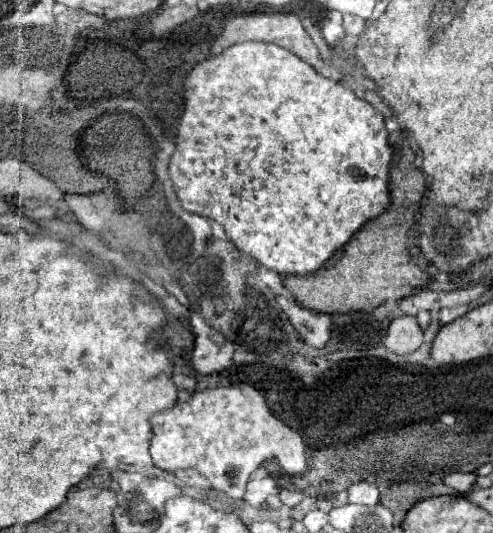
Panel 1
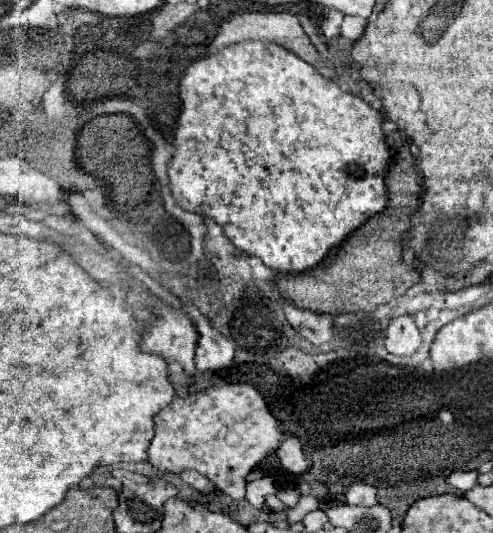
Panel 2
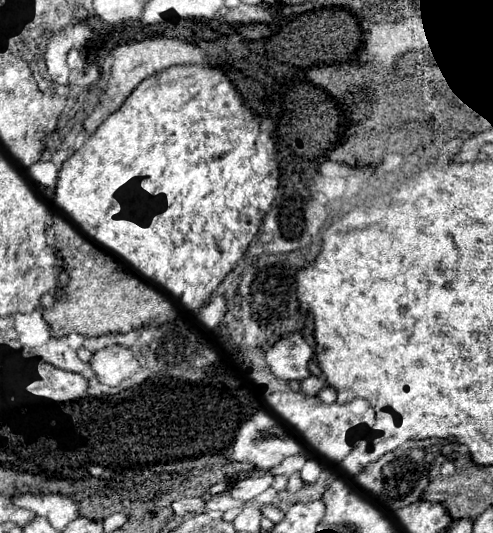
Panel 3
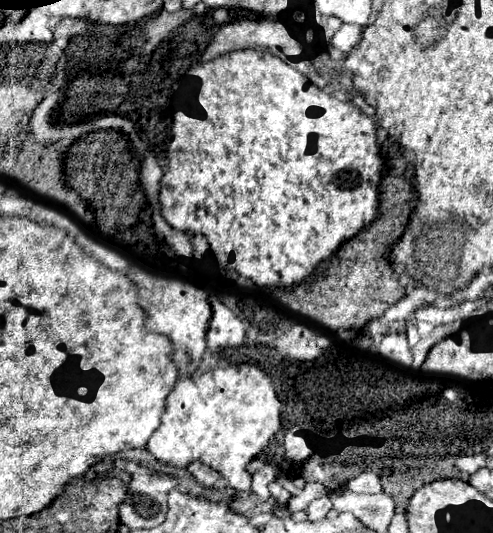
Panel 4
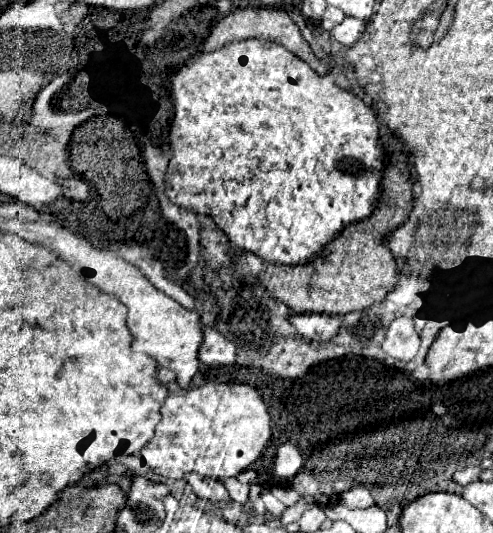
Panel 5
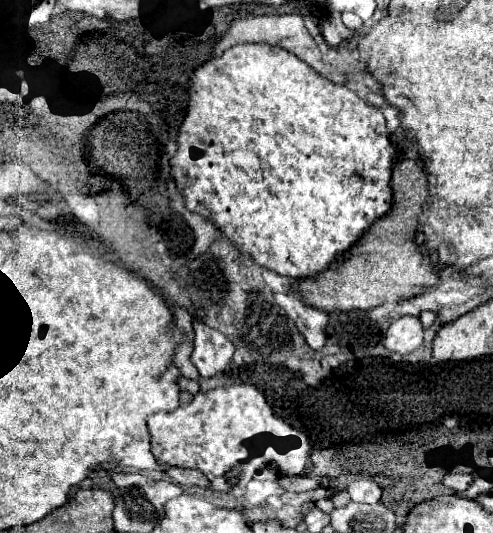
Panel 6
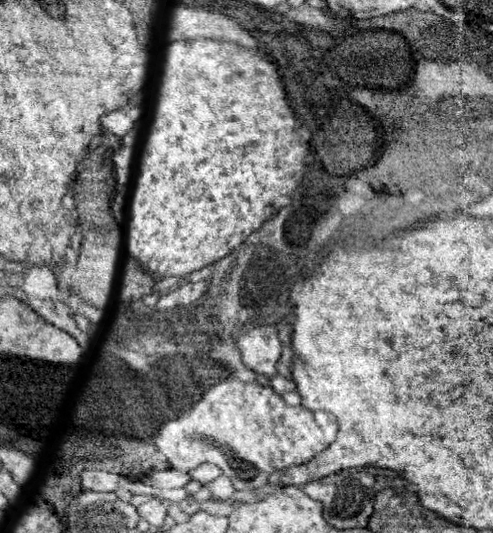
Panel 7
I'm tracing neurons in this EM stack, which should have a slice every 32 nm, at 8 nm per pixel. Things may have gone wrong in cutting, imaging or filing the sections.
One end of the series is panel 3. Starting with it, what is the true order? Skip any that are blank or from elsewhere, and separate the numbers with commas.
3, 7, 6, 1, 2, 4, 5

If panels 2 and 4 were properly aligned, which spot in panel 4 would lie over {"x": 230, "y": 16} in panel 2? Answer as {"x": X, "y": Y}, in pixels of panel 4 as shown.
{"x": 226, "y": 25}

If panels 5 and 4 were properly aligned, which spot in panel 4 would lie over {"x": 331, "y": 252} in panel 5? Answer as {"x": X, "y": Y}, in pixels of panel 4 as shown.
{"x": 324, "y": 267}

